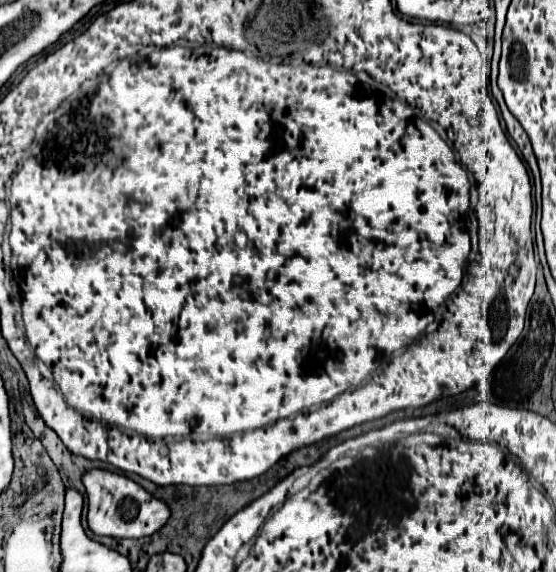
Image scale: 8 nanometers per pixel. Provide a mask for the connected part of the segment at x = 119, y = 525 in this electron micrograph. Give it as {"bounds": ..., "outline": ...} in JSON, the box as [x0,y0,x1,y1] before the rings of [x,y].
{"bounds":[83,469,169,539],"outline":[[[89,469],[87,473],[83,473],[83,485],[87,489],[89,499],[87,523],[95,535],[135,537],[135,539],[149,537],[157,529],[161,529],[169,519],[169,507],[125,475],[107,469]]]}

